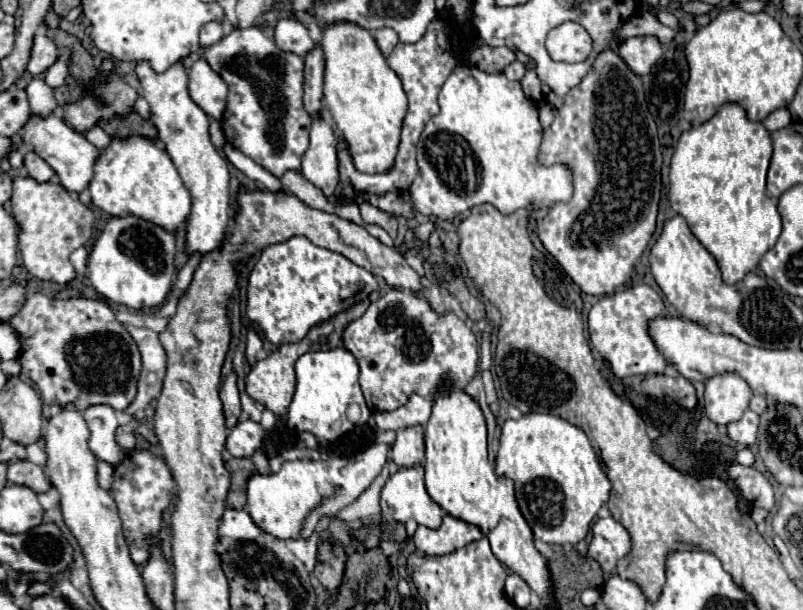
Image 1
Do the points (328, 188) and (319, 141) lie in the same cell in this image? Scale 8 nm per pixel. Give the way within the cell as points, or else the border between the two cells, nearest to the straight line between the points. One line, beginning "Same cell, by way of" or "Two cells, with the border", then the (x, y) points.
Same cell, by way of (324, 145)

